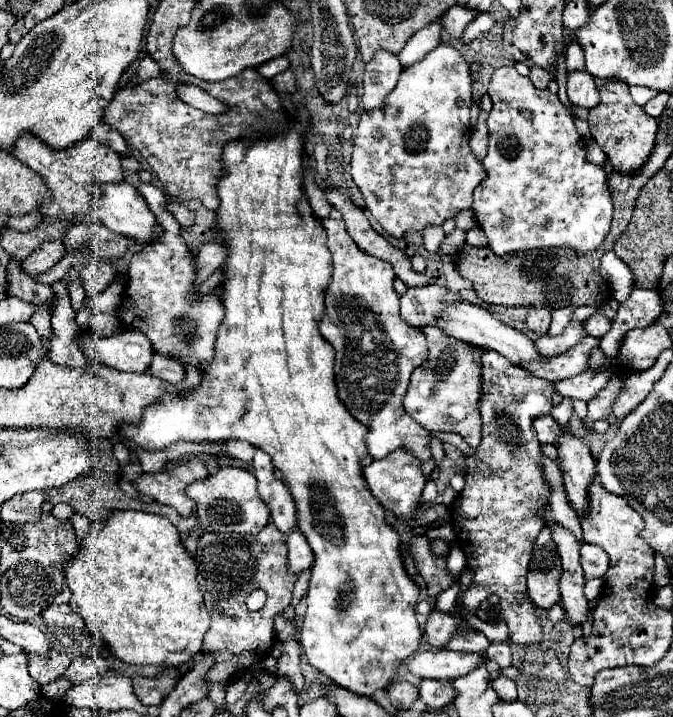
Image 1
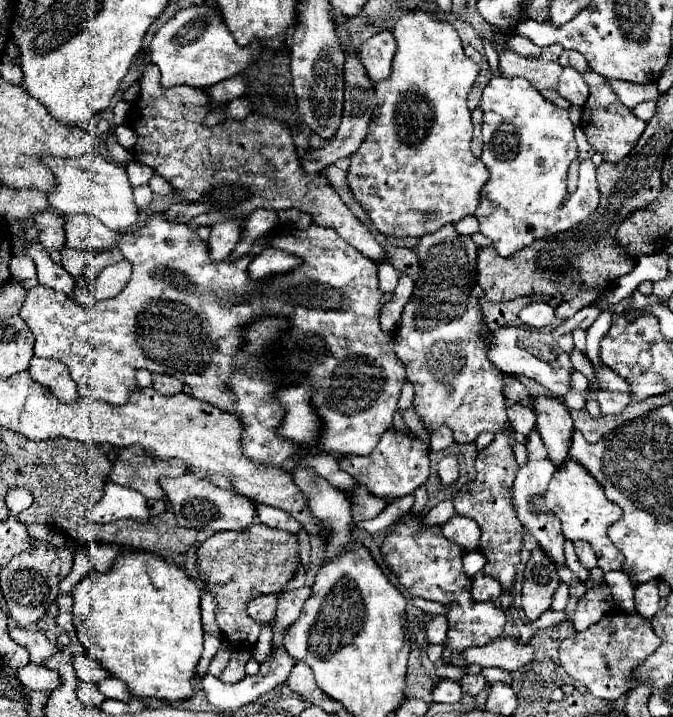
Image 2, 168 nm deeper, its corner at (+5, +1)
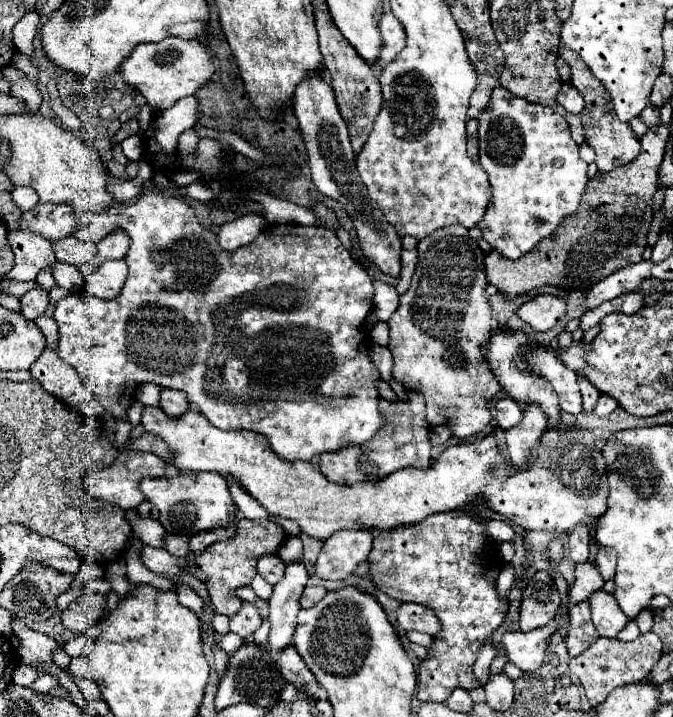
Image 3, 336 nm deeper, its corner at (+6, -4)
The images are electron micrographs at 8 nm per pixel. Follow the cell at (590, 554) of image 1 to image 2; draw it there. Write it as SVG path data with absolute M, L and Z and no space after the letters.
M576 541L574 547L576 547L576 555L578 555L580 563L582 563L588 571L594 569L594 567L596 567L596 553L594 553L594 549L592 549L586 541Z

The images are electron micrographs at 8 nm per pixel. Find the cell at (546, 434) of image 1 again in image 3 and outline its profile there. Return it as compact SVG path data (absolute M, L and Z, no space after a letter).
M501 394L495 400L495 420L503 430L515 426L521 420L521 408L517 406L517 402L513 402L513 398L509 398L509 394Z

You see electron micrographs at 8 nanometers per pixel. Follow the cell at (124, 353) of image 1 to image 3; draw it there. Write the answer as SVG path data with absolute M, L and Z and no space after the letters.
M141 384L137 390L137 400L145 406L159 406L159 392L161 388L153 384Z

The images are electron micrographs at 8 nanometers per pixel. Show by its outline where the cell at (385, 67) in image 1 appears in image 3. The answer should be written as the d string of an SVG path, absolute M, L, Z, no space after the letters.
M385 12L381 22L379 22L379 30L383 36L383 50L381 50L381 58L379 58L379 70L383 70L405 46L405 30L401 26L401 22L395 18L393 12Z

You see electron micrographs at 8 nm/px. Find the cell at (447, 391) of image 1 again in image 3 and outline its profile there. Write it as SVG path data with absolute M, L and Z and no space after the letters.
M453 224L453 226L447 226L447 228L439 228L439 230L435 230L429 238L419 240L417 252L419 252L419 262L417 262L415 274L413 274L411 286L409 286L409 290L401 296L401 306L395 310L395 314L393 314L393 316L389 318L389 322L387 322L387 324L389 324L389 330L391 330L391 334L389 334L389 346L387 346L387 348L391 350L393 360L395 360L395 364L393 364L393 378L395 378L397 382L403 382L403 386L413 388L413 390L419 390L419 392L423 394L423 398L425 398L425 402L427 402L427 422L429 422L431 426L449 426L451 432L453 432L453 436L467 440L467 438L477 436L477 434L481 434L481 432L487 430L487 426L491 424L491 412L489 412L487 404L489 404L489 400L491 400L493 396L497 396L497 394L501 392L501 386L499 386L495 374L491 372L489 362L487 362L487 360L483 358L483 354L481 354L481 346L483 346L483 344L489 340L489 336L491 336L491 306L489 306L489 298L487 298L487 294L485 294L485 288L487 288L487 284L489 284L489 282L487 282L487 276L485 276L485 266L483 266L483 256L485 256L485 254L483 254L483 250L479 248L477 240L473 240L473 238L469 236L467 228L461 226L461 224Z

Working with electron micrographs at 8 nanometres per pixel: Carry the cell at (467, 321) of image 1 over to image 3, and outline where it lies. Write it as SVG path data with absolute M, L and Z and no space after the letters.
M545 348L529 350L529 352L521 354L521 358L517 358L517 366L545 376L553 384L553 388L559 396L561 410L565 410L569 414L583 412L577 376L573 370L565 368L565 364L557 358L557 354L553 350L545 350Z

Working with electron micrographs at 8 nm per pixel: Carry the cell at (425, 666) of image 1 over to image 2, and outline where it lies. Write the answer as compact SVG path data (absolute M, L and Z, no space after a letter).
M496 639L484 647L470 647L462 651L462 659L480 667L500 667L506 671L516 671L534 659L534 649L530 645L520 645L514 639Z

